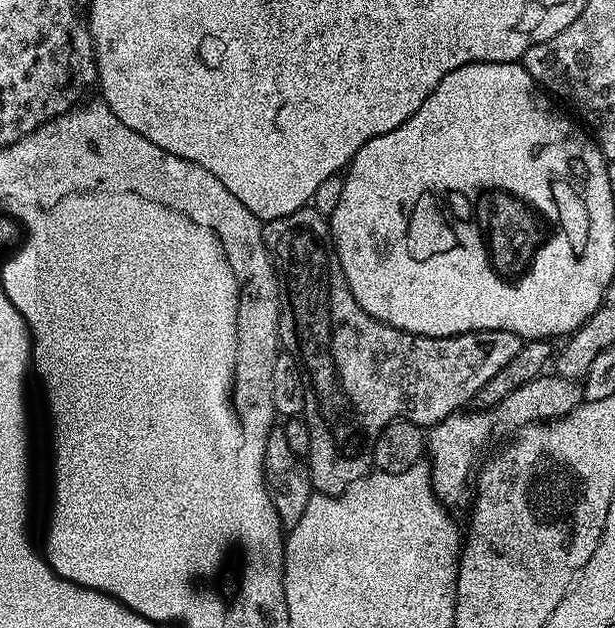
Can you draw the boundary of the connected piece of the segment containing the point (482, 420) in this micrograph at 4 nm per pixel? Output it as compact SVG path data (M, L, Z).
M545 374L526 382L526 386L518 386L518 390L502 398L502 402L498 402L491 411L458 411L432 425L426 432L426 456L432 470L432 489L440 503L449 510L457 510L464 503L464 507L469 503L470 485L481 463L480 455L492 440L492 432L496 436L507 437L521 428L527 428L529 424L539 424L570 414L583 400L584 389L577 381Z

